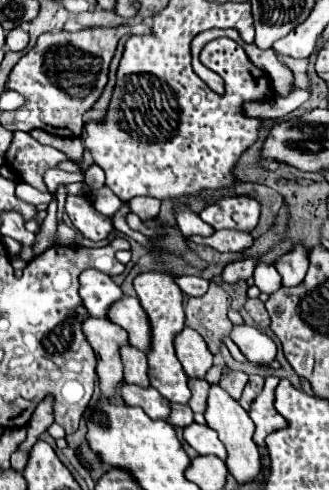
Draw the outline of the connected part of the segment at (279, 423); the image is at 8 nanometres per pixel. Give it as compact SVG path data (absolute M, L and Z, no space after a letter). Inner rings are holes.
M267 377L265 379L265 387L263 387L263 393L257 395L257 399L253 401L251 409L249 409L249 415L255 423L255 435L253 435L253 441L267 449L265 447L265 437L271 435L273 431L279 431L279 429L285 429L287 427L287 419L281 417L275 409L275 387L277 387L279 379L277 377Z

